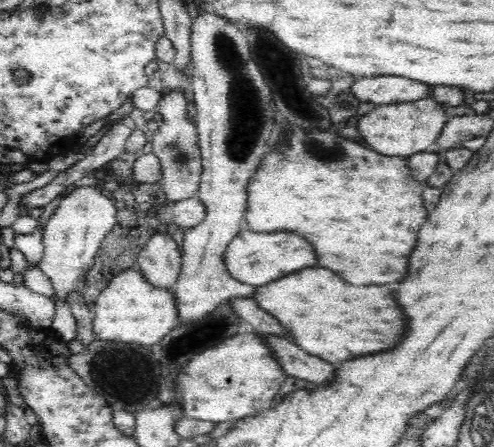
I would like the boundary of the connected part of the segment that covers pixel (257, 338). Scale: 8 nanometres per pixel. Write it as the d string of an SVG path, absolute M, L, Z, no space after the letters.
M245 327L234 337L200 351L200 355L194 355L181 370L178 370L175 377L176 391L180 395L179 405L181 405L184 417L219 424L240 420L240 417L246 417L258 411L266 411L272 399L276 397L280 385L286 379L286 372L276 361L273 352L263 341L263 334Z

